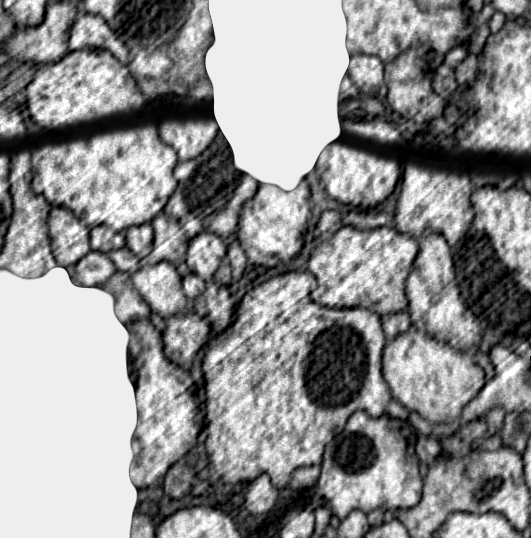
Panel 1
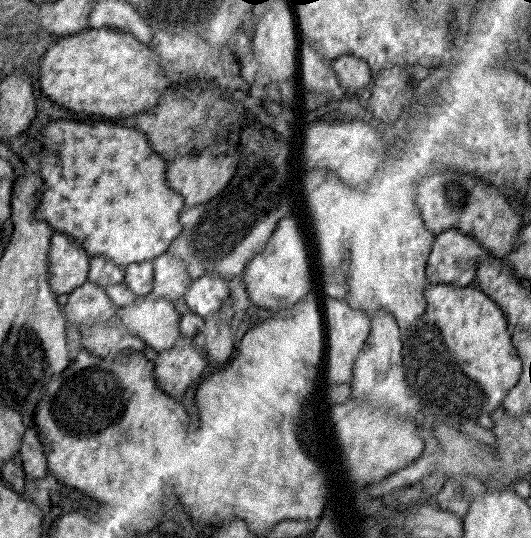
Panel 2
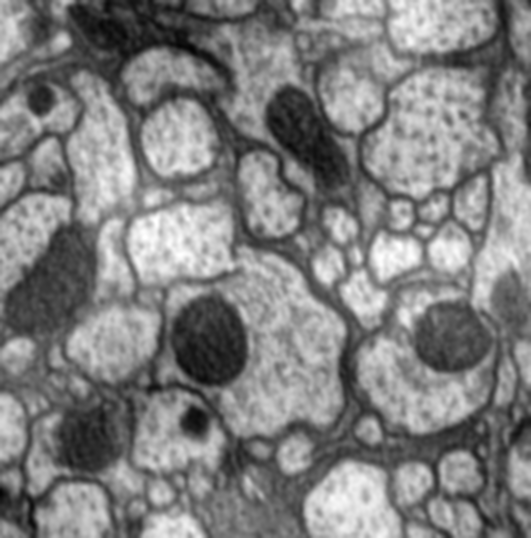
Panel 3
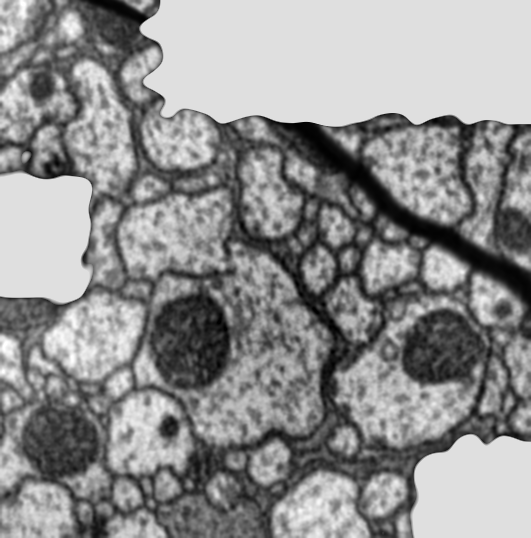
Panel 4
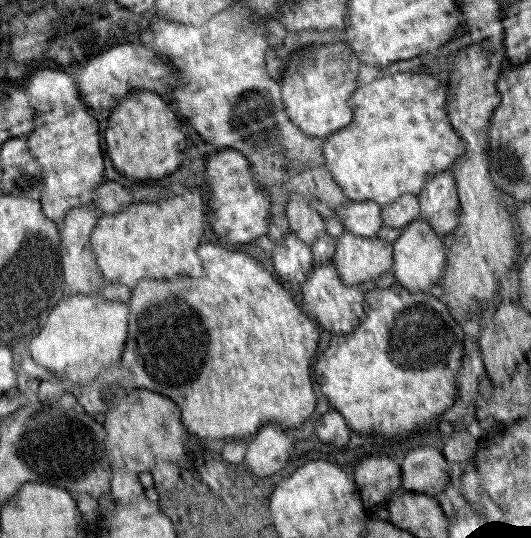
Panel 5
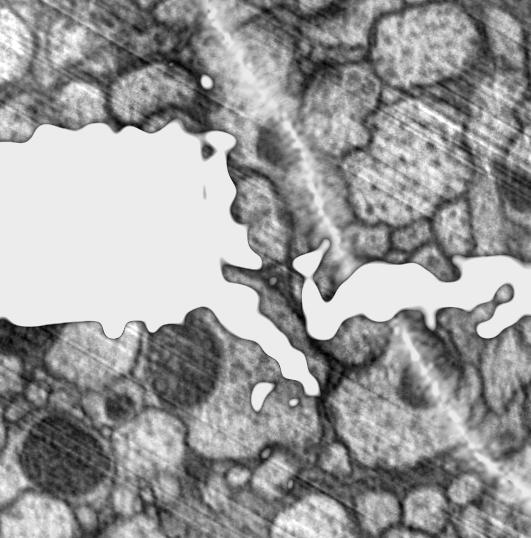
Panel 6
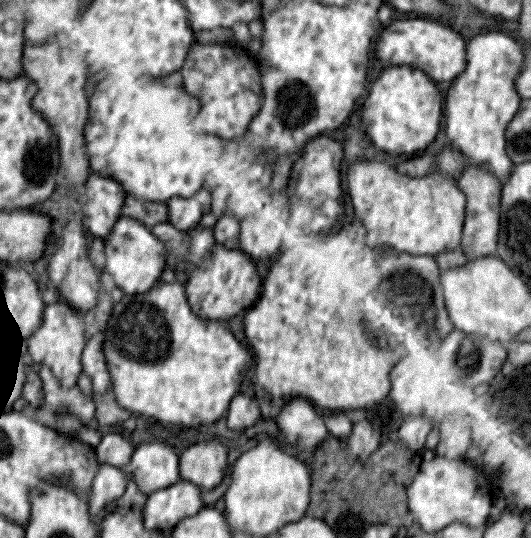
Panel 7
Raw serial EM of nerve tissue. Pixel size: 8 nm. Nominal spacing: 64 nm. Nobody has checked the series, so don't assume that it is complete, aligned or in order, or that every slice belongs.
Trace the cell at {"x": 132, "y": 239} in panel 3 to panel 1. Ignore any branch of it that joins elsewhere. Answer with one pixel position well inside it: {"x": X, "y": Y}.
{"x": 366, "y": 269}

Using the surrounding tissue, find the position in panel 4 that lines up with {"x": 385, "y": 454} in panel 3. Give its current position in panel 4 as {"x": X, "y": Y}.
{"x": 360, "y": 468}

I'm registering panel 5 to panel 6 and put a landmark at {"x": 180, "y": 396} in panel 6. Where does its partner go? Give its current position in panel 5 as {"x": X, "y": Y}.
{"x": 171, "y": 376}

